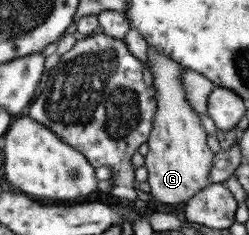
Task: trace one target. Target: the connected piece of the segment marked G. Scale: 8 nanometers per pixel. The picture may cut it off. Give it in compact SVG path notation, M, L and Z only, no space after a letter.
M147 46L143 55L153 77L153 99L155 110L147 137L148 151L143 157L147 171L149 193L160 204L186 203L200 188L209 183L207 175L213 153L206 146L206 133L200 126L198 114L185 98L181 80L181 67L167 55Z

